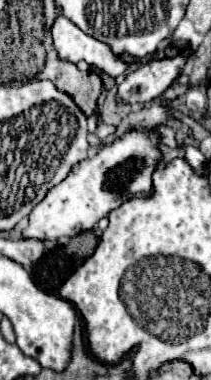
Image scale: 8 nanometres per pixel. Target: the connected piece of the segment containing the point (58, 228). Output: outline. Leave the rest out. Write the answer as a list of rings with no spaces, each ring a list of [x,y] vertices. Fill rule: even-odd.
[[[153,127],[129,129],[125,135],[117,137],[113,143],[97,151],[93,157],[79,161],[67,179],[55,185],[45,199],[31,211],[29,225],[23,229],[25,237],[41,241],[59,241],[65,237],[75,237],[77,233],[89,231],[99,219],[107,217],[113,209],[133,197],[151,197],[153,181],[151,175],[155,167],[163,161],[159,149],[161,135]]]

